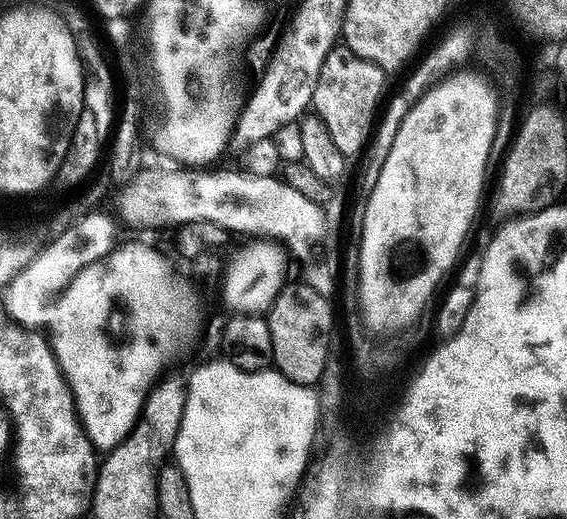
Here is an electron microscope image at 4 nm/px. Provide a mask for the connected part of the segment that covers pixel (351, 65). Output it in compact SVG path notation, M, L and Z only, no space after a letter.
M334 46L327 54L323 70L319 70L319 82L315 82L311 108L327 126L339 154L353 158L364 153L386 95L385 80L387 73L382 68L375 66L375 62L367 62L367 58L359 58L350 48Z

